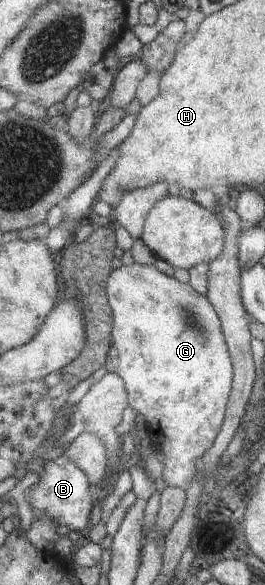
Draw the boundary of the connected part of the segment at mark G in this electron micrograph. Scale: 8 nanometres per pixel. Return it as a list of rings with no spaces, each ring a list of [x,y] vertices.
[[[132,263],[128,266],[122,266],[117,270],[112,271],[107,281],[107,290],[109,304],[111,305],[113,318],[112,346],[117,350],[117,361],[115,362],[115,372],[126,382],[128,392],[128,404],[134,408],[137,413],[144,416],[144,420],[148,423],[147,430],[151,430],[155,434],[151,438],[157,450],[163,454],[163,470],[161,478],[166,487],[181,488],[185,492],[185,488],[191,484],[191,481],[196,476],[195,460],[208,452],[209,446],[212,445],[216,434],[224,419],[225,407],[229,400],[229,393],[232,381],[232,364],[230,356],[223,338],[223,333],[220,329],[220,322],[213,310],[212,303],[208,298],[197,294],[189,283],[181,283],[174,277],[163,274],[157,267],[152,264],[149,266],[141,266],[141,264]]]

